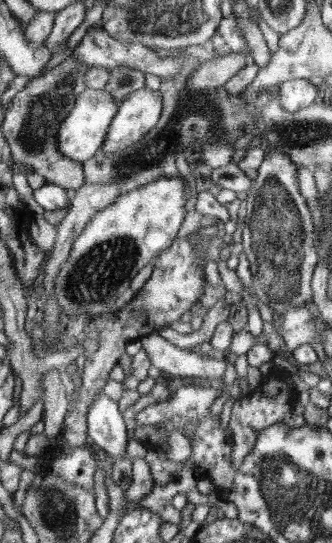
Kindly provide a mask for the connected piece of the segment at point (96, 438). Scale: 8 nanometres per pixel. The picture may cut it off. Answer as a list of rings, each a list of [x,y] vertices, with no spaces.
[[[103,391],[90,404],[86,420],[89,423],[89,435],[101,454],[108,453],[116,460],[126,456],[126,423],[118,408],[118,402],[112,400]]]

